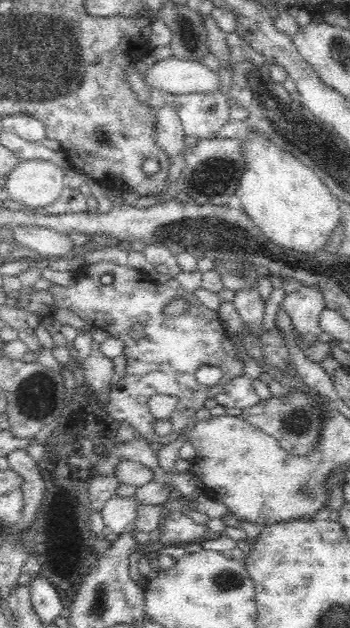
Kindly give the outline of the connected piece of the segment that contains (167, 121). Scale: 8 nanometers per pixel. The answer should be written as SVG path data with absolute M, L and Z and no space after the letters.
M164 102L163 107L158 109L155 121L155 132L153 133L156 146L168 156L174 159L184 150L185 133L183 132L182 122L180 121L177 109L169 103Z

